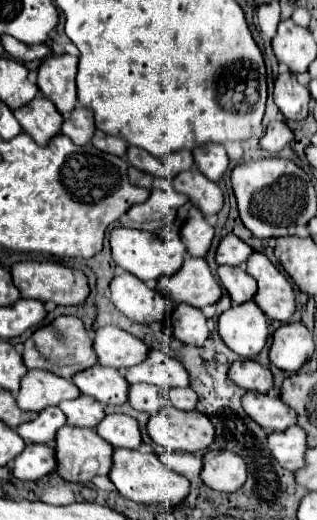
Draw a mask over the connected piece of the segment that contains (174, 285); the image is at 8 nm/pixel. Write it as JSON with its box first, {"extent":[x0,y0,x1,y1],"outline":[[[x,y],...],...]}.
{"extent":[157,257,221,309],"outline":[[[185,257],[183,267],[157,281],[157,291],[169,297],[173,303],[187,303],[197,309],[213,305],[221,299],[221,285],[209,271],[205,259]]]}

